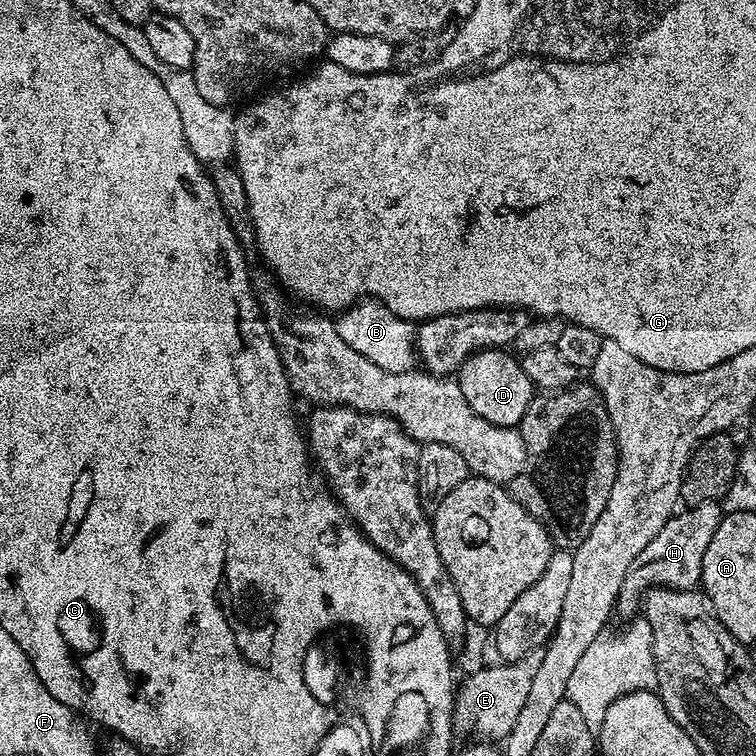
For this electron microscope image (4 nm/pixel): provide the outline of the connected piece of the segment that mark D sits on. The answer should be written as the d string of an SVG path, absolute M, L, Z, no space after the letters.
M483 348L475 352L462 362L454 379L460 385L466 402L470 402L470 410L474 410L478 418L494 422L494 426L515 428L520 425L534 395L534 385L530 378L526 378L526 370L522 370L520 360L503 348Z

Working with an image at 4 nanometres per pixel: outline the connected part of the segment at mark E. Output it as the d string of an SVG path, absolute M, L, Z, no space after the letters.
M534 647L522 658L497 663L498 666L482 666L477 672L467 675L453 699L453 727L466 734L476 733L480 738L503 741L513 729L514 721L530 694L531 683L542 666L545 647Z

